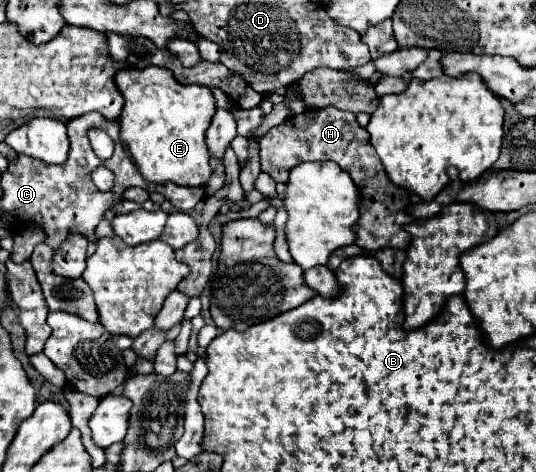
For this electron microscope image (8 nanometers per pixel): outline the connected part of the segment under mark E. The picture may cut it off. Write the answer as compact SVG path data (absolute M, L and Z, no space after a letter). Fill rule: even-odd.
M146 67L146 69L122 69L116 73L116 85L124 95L124 109L120 115L120 137L122 143L128 147L138 171L142 177L148 179L164 179L152 183L166 183L170 179L176 185L186 187L204 187L212 175L210 167L210 151L206 147L206 129L210 127L214 115L214 97L208 87L186 87L170 75L164 67Z

